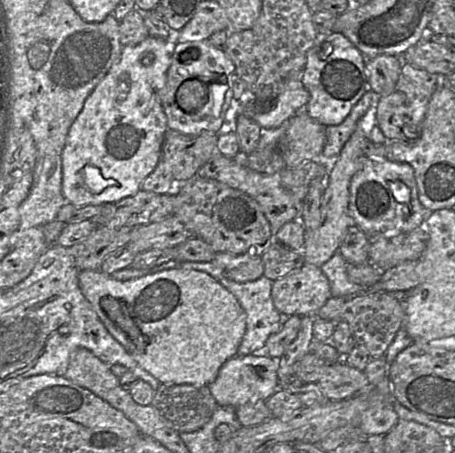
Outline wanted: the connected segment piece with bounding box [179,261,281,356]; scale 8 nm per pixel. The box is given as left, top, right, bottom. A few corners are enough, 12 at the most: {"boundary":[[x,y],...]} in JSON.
{"boundary":[[183,261],[206,272],[239,302],[246,330],[237,355],[264,351],[281,329],[271,298],[273,281],[262,275],[238,283],[212,262]]}

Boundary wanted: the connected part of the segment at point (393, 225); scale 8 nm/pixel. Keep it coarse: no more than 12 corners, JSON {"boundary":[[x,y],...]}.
{"boundary":[[363,157],[349,186],[367,236],[424,228],[413,168]]}

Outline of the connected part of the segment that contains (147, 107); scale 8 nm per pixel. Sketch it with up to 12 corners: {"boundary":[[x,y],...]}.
{"boundary":[[169,42],[124,46],[62,152],[75,206],[132,196],[161,159]]}

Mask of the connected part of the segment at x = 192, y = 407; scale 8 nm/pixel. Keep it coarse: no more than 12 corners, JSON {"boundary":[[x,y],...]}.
{"boundary":[[160,384],[151,405],[178,433],[219,406],[209,385]]}

